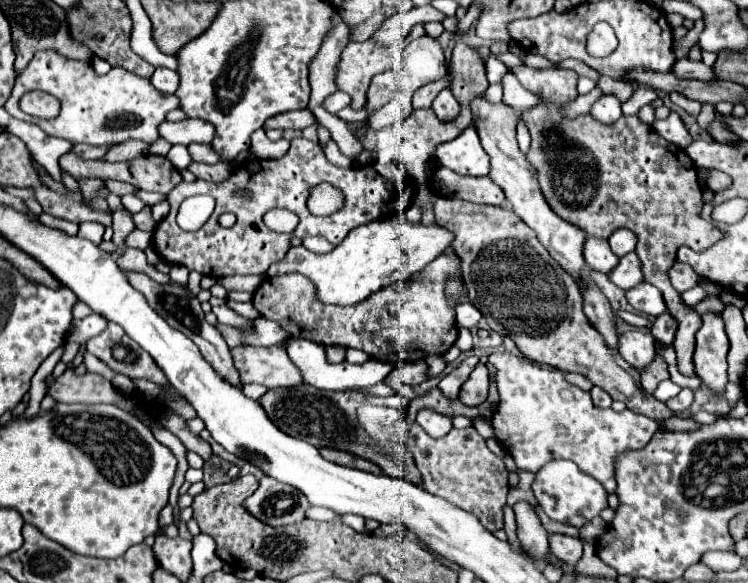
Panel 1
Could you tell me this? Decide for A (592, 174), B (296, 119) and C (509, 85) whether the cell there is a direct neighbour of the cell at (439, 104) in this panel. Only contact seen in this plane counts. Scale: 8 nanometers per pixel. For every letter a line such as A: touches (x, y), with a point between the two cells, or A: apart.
A: apart
B: apart
C: apart

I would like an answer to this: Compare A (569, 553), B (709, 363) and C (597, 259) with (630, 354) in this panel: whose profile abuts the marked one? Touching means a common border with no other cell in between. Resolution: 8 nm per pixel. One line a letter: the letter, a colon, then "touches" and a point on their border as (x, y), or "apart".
A: apart
B: apart
C: apart

